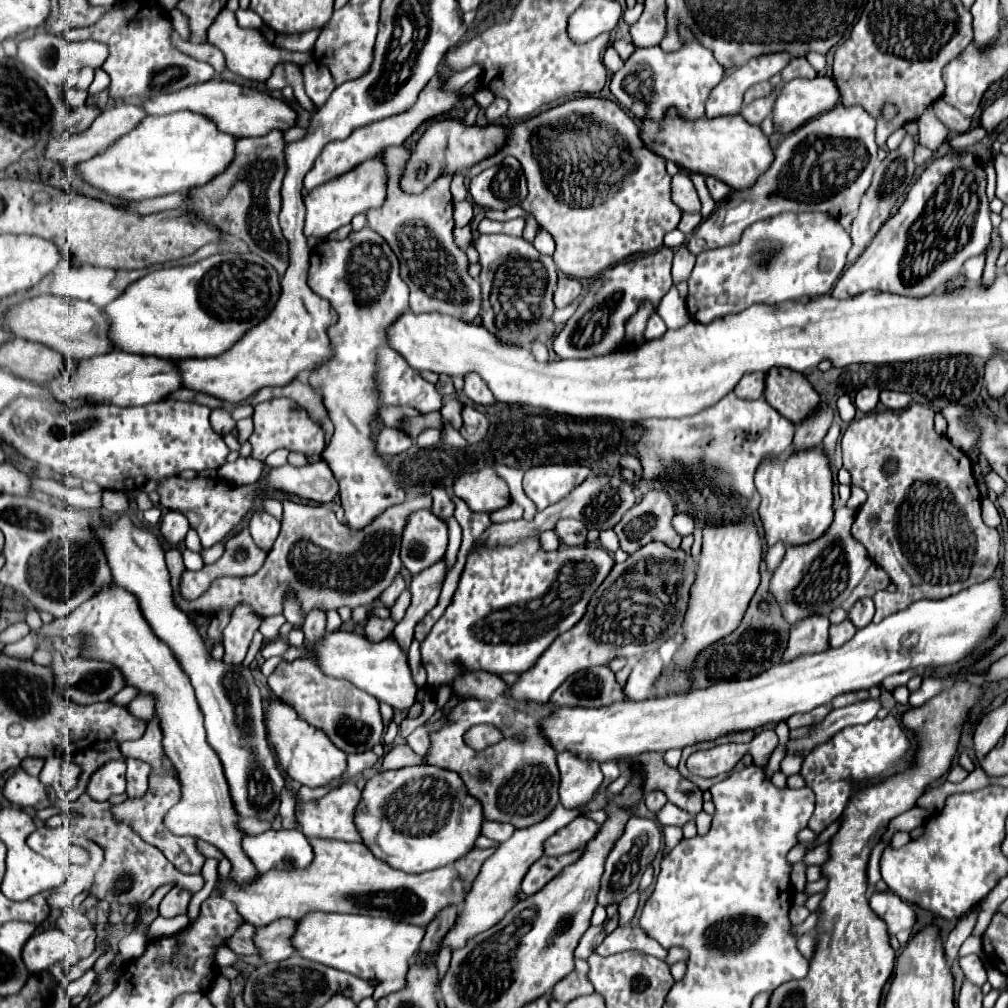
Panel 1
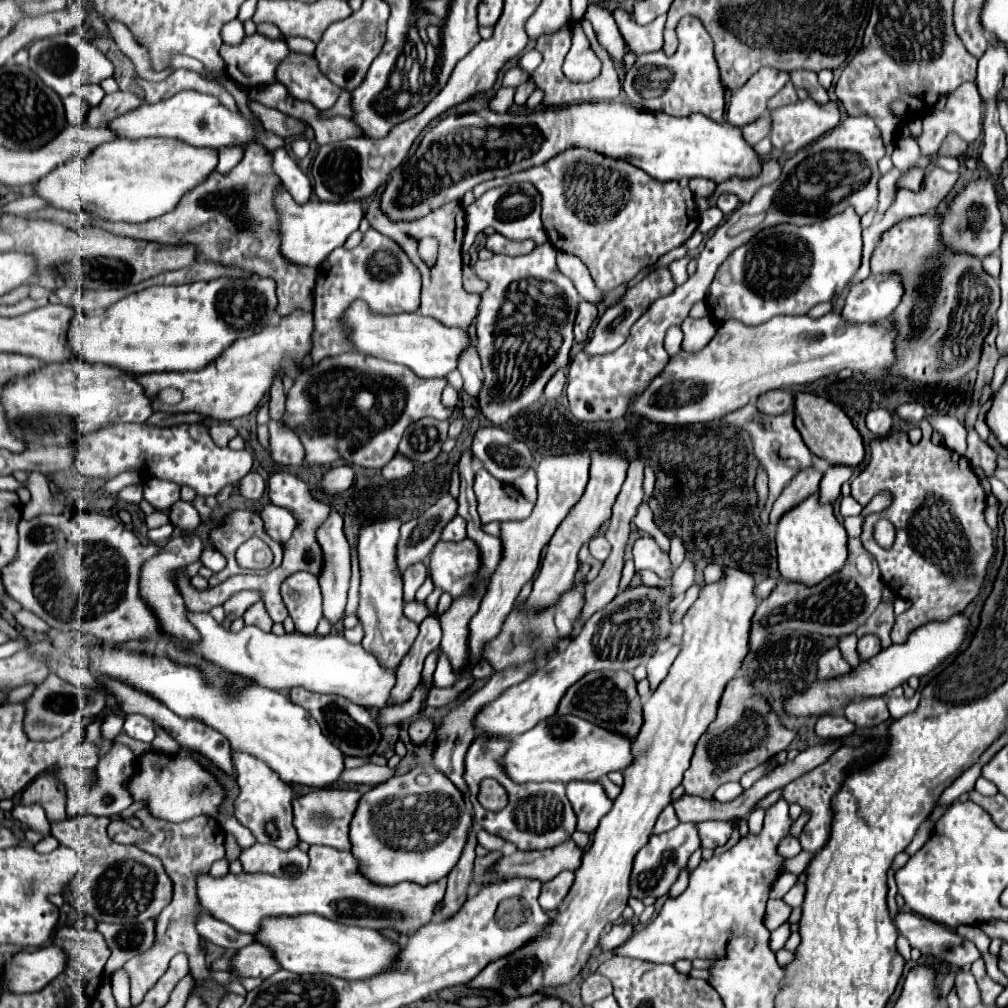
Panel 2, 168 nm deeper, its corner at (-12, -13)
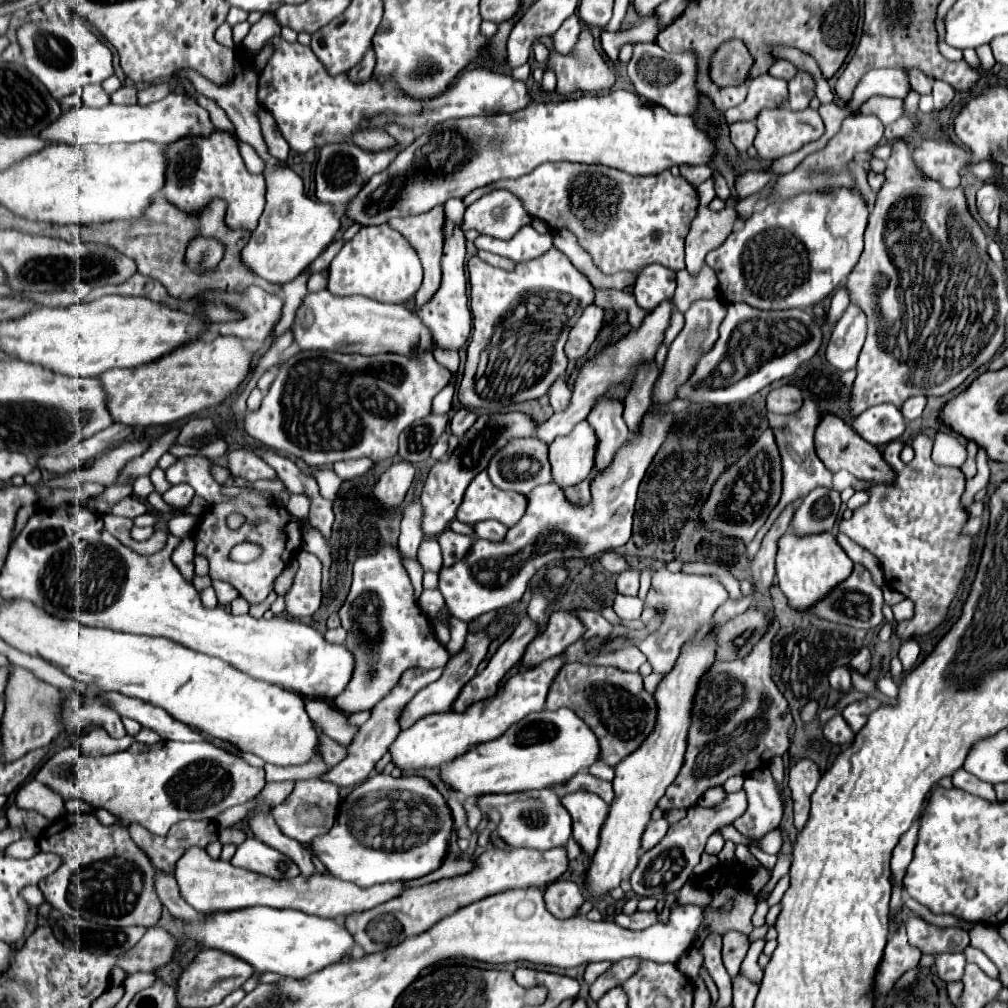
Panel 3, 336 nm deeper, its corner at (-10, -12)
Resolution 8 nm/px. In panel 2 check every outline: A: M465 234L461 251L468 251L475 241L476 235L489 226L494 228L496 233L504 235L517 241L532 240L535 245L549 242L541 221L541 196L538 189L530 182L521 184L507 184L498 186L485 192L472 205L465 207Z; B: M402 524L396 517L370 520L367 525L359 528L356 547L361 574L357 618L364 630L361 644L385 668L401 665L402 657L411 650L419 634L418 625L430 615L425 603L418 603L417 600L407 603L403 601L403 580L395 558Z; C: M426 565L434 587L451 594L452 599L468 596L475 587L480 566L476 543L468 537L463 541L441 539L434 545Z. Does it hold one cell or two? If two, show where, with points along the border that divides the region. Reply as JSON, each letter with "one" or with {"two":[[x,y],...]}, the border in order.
{"A":"one","B":{"two":[[405,603],[402,612],[419,624]]},"C":"one"}

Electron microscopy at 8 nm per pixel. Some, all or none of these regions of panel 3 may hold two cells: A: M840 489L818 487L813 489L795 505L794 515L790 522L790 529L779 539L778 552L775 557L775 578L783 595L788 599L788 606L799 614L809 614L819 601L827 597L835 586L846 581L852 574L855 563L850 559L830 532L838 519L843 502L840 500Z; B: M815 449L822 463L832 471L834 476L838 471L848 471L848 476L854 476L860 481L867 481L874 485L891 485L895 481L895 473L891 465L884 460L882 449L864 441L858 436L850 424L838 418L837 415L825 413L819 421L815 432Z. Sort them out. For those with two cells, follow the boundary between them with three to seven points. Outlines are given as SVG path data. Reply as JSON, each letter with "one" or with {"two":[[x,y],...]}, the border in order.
{"A":{"two":[[790,529],[799,537],[807,534],[829,532]]},"B":"one"}

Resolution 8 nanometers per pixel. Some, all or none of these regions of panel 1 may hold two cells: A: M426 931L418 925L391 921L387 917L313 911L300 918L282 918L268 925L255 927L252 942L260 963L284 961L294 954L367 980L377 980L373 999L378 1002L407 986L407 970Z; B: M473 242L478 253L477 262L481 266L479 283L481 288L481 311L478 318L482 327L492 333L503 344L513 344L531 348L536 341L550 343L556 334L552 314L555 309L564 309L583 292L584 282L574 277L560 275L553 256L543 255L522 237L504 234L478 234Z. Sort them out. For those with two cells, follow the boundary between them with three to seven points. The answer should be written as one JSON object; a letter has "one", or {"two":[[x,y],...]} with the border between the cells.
{"A":{"two":[[295,918],[295,926],[288,937],[288,942],[296,953]]},"B":{"two":[[560,275],[552,297],[555,308]]}}

